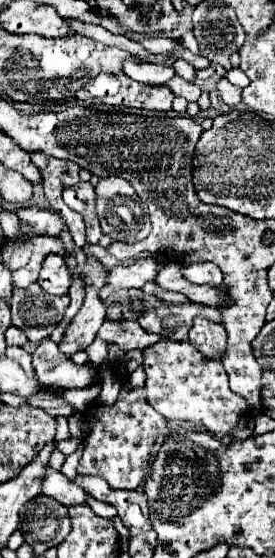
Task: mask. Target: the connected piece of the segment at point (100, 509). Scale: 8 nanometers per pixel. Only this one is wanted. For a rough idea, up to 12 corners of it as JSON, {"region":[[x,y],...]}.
{"region":[[88,495],[88,505],[100,517],[114,519],[118,513],[112,505],[100,503]]}

